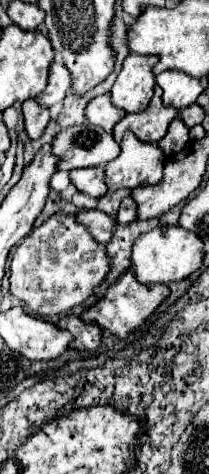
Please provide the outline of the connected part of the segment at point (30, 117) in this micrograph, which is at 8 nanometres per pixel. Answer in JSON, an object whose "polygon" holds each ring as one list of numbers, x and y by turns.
{"polygon":[[33,98,23,102,23,118,25,118,25,130,27,130,27,136,31,138,31,142,39,140,43,130,47,128,49,124,49,110,47,108,41,108]]}

